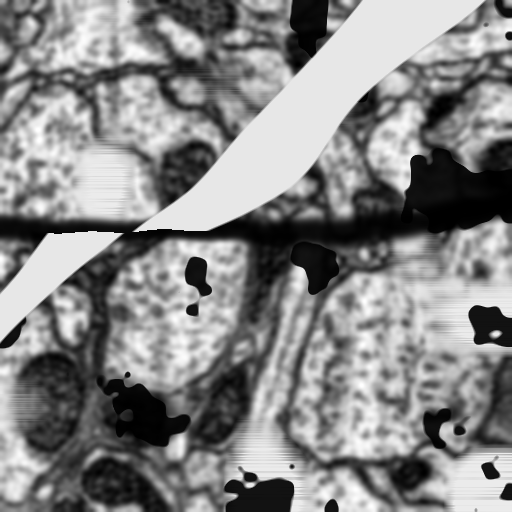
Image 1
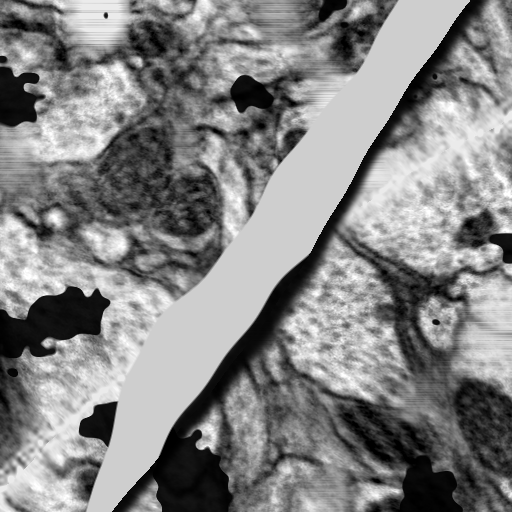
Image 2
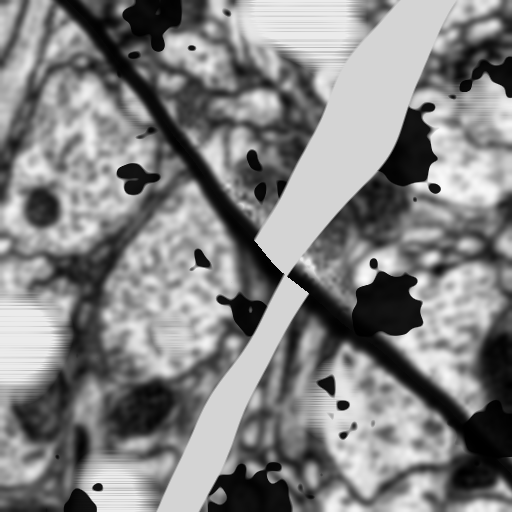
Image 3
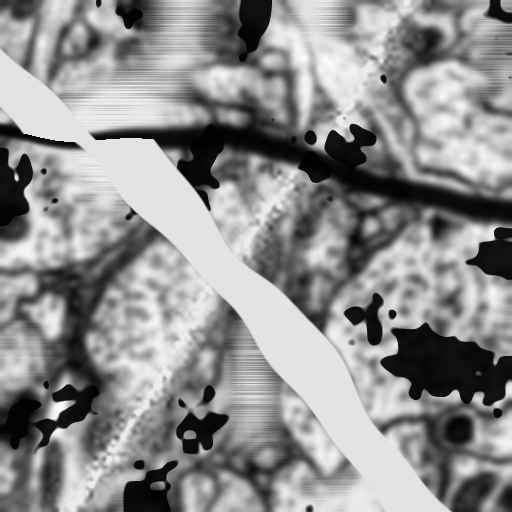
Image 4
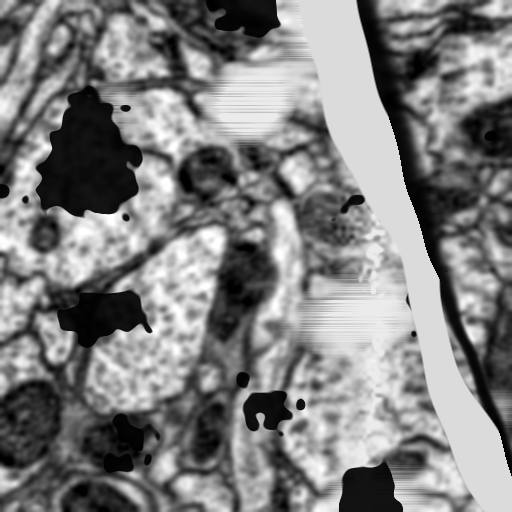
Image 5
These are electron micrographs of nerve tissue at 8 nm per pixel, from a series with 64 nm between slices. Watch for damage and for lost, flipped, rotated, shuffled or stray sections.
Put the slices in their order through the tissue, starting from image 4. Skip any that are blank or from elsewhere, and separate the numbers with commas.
4, 3, 2, 5, 1

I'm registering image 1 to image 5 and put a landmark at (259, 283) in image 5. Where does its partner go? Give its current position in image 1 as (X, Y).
(285, 258)

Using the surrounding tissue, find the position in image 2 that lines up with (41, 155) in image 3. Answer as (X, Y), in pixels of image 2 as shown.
(490, 181)

